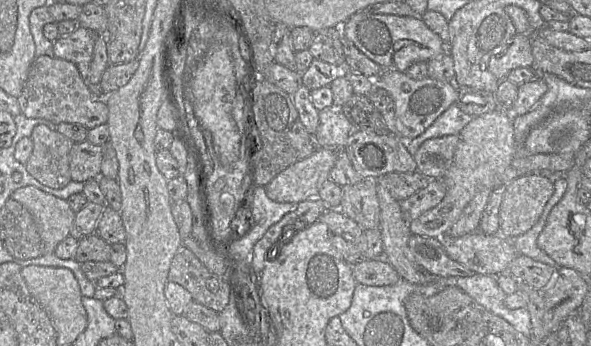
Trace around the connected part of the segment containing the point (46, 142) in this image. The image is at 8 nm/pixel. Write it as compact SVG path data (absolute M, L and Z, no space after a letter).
M37 125L32 135L33 150L25 168L42 185L62 189L72 180L70 151L75 144L71 139L46 125Z

